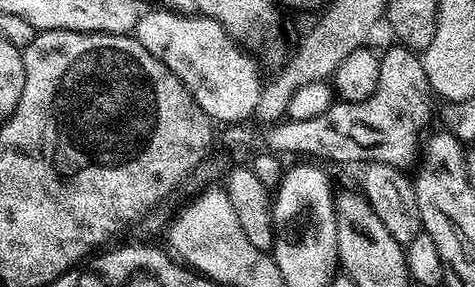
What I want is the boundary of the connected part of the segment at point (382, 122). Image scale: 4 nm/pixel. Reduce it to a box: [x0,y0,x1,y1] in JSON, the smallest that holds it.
[264,44,434,168]

